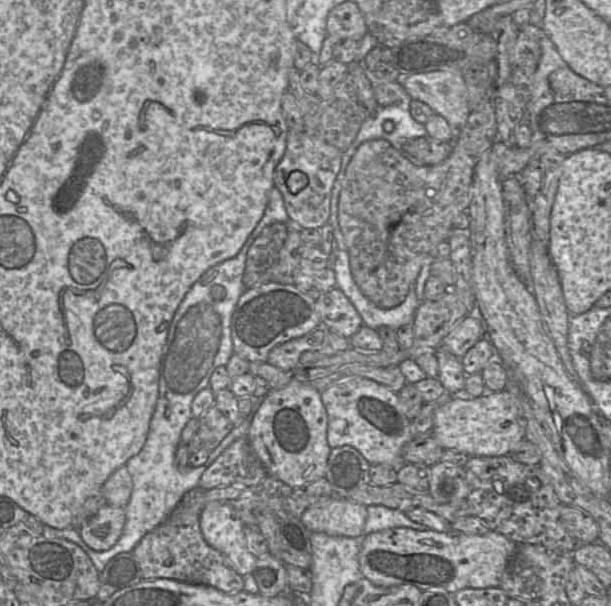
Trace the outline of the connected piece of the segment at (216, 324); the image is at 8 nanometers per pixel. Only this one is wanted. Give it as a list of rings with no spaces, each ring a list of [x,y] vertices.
[[[273,187],[269,191],[268,204],[264,215],[259,221],[258,225],[247,239],[241,251],[233,258],[223,261],[208,269],[190,288],[180,306],[178,307],[168,334],[167,343],[164,349],[164,355],[160,366],[160,375],[158,382],[158,397],[155,405],[153,415],[150,420],[148,434],[142,449],[133,457],[131,457],[125,464],[133,481],[133,490],[129,502],[124,506],[126,521],[123,533],[117,543],[107,551],[95,551],[90,548],[79,534],[75,527],[68,527],[65,529],[56,529],[49,525],[45,525],[43,534],[46,537],[57,537],[69,540],[79,545],[90,557],[96,570],[100,573],[103,571],[109,560],[115,555],[122,552],[133,552],[135,546],[140,540],[150,531],[163,523],[169,514],[180,503],[183,496],[190,490],[199,486],[200,478],[207,467],[212,464],[215,459],[234,441],[240,438],[247,438],[251,421],[257,412],[263,398],[252,396],[252,411],[250,415],[242,419],[239,424],[233,425],[233,429],[222,440],[222,442],[209,454],[207,462],[198,467],[189,466],[187,469],[180,470],[176,465],[175,453],[180,443],[181,433],[192,418],[191,404],[195,396],[202,390],[209,388],[209,382],[214,370],[220,366],[226,366],[231,356],[234,354],[233,342],[231,337],[231,320],[237,302],[242,295],[244,289],[243,273],[245,270],[245,261],[247,251],[252,241],[261,233],[261,231],[268,225],[281,222],[287,226],[296,226],[290,221],[288,213],[285,208],[282,194],[279,190]]]

